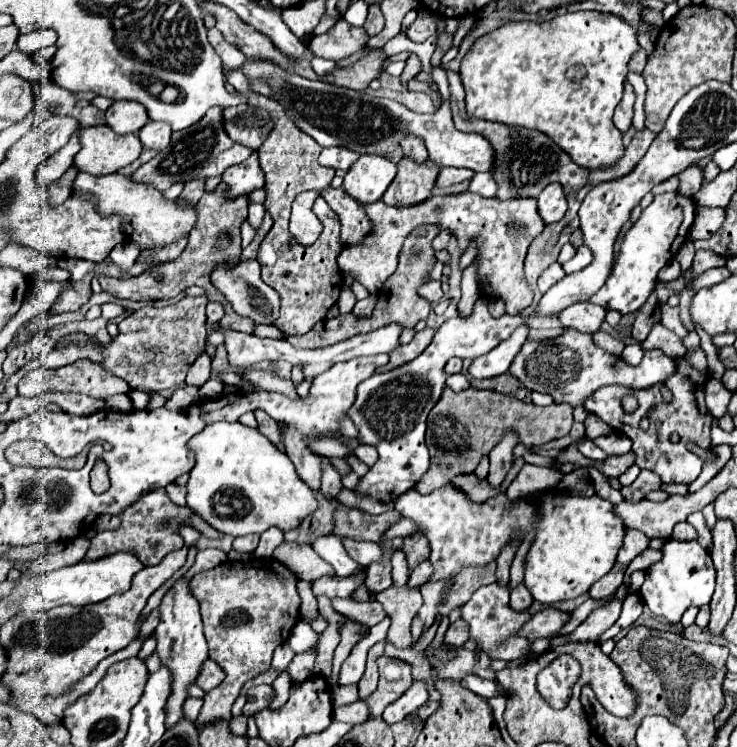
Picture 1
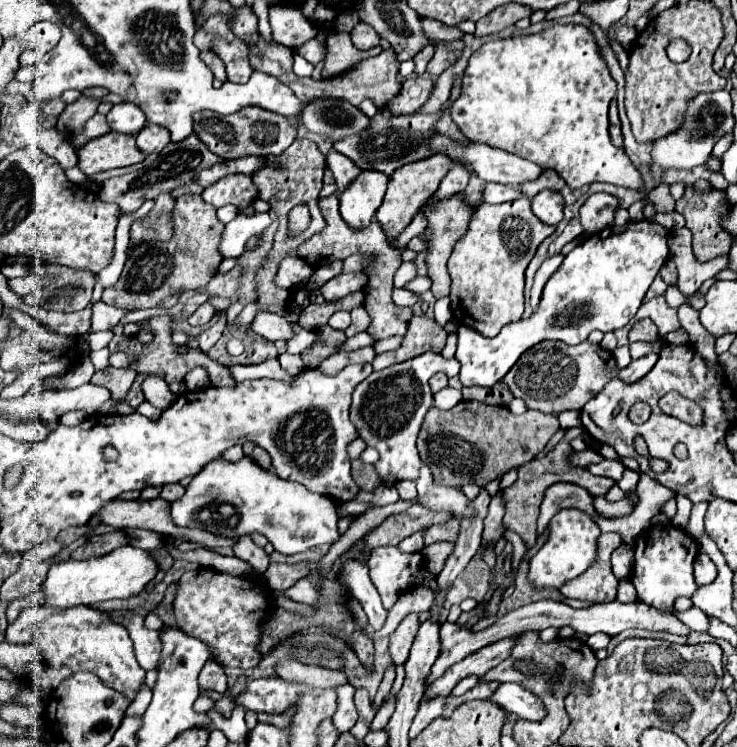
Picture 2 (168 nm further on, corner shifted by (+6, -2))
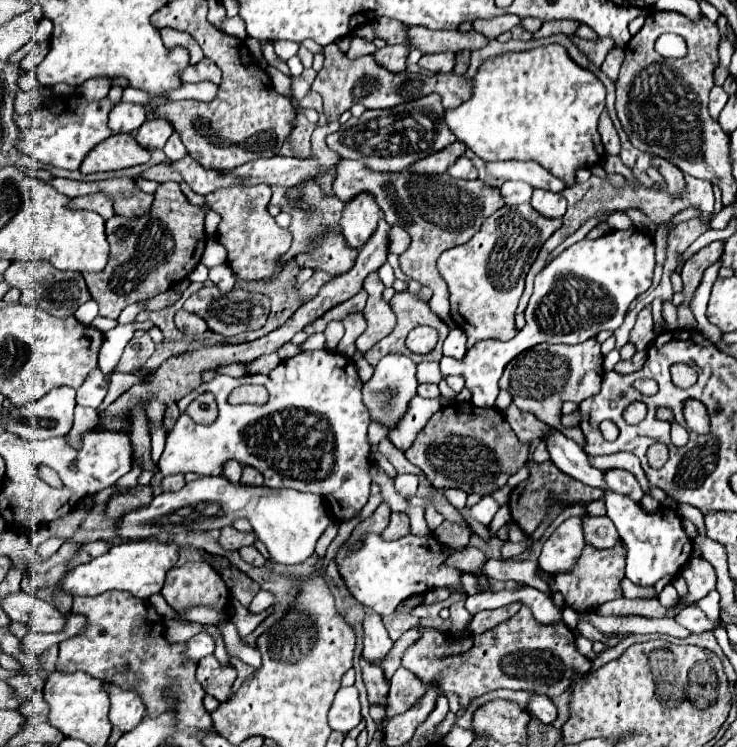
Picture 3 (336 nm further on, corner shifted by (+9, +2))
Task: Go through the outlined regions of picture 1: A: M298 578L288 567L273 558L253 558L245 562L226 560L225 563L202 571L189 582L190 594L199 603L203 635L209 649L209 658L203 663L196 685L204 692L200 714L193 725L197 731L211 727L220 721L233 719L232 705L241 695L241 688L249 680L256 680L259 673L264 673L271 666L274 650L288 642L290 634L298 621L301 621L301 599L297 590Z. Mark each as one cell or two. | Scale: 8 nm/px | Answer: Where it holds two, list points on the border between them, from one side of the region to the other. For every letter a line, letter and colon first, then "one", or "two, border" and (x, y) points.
A: two, border (208, 658), (211, 658), (217, 664), (225, 673), (225, 676), (215, 687), (206, 693)

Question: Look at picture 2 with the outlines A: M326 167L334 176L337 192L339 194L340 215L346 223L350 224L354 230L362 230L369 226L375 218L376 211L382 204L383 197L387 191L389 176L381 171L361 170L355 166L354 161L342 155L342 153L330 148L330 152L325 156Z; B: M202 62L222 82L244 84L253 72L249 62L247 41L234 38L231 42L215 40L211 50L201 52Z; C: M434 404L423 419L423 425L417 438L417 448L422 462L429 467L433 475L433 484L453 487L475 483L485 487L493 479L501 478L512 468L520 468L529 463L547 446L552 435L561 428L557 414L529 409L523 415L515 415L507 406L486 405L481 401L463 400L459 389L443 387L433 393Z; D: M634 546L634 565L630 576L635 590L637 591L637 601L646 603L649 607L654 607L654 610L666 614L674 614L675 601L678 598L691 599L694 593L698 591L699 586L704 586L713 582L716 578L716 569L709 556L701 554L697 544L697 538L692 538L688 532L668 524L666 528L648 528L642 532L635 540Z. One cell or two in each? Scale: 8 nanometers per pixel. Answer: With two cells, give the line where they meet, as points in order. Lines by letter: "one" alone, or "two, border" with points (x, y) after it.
A: two, border (360, 169), (357, 176), (338, 193)
B: two, border (212, 49), (224, 64), (227, 81)
C: two, border (462, 400), (447, 409), (433, 406)
D: two, border (700, 553), (694, 559), (693, 564), (694, 580), (699, 585)

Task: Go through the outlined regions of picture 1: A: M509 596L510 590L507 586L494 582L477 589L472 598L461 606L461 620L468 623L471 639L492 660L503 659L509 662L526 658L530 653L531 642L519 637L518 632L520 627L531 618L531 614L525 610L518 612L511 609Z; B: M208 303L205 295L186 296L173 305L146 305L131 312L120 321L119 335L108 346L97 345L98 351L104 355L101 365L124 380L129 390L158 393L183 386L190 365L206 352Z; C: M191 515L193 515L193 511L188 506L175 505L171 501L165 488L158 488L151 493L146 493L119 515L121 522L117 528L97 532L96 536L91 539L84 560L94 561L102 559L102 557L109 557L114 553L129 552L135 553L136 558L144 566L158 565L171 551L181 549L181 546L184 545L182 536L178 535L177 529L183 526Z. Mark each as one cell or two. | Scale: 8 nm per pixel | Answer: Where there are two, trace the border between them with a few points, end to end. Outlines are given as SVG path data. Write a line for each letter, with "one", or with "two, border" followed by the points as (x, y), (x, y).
A: one
B: one
C: one

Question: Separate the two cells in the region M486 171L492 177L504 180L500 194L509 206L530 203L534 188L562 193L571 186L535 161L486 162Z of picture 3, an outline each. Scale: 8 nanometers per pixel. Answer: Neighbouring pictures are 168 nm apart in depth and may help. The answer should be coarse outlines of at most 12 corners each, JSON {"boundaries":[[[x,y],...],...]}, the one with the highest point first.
{"boundaries":[[[535,161],[486,162],[496,179],[562,193],[571,186]],[[504,180],[500,194],[509,206],[530,203],[534,187]]]}

